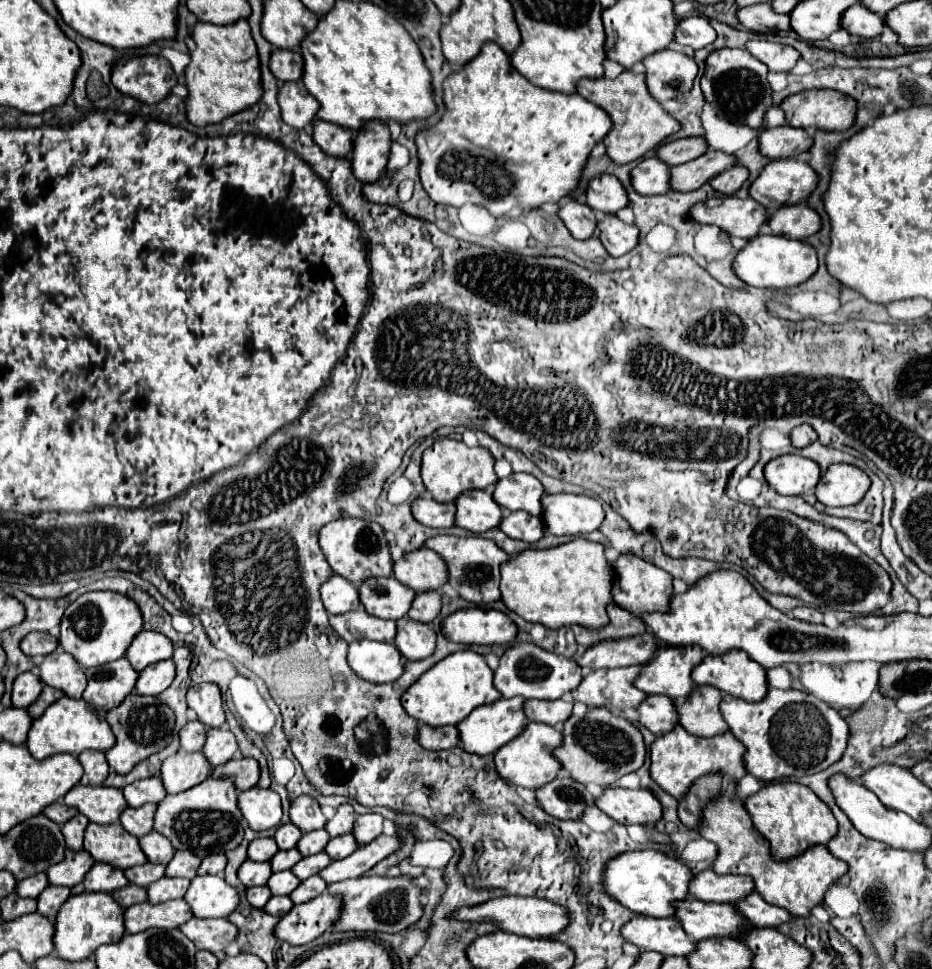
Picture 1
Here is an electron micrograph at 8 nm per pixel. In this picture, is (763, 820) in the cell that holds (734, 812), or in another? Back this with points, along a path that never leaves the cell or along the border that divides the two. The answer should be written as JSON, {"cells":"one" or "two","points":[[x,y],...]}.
{"cells":"two","points":[[743,802],[752,819],[754,828],[768,840],[770,854],[774,859]]}

